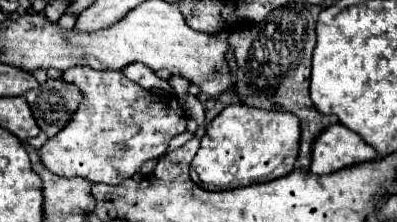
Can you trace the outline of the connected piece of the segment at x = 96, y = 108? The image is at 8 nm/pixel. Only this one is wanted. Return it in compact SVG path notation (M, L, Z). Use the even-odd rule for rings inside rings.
M71 67L63 73L63 79L81 89L83 101L69 125L39 149L41 163L55 175L117 185L137 173L147 159L165 155L169 141L185 131L185 115L173 97L153 101L151 91L129 83L121 71ZM119 81L125 81L125 85L119 87Z

